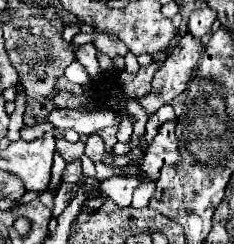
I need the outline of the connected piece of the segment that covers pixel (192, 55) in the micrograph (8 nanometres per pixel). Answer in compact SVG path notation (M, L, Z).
M186 35L180 45L168 55L164 65L156 71L152 79L152 89L148 95L140 99L144 111L154 115L162 105L170 105L182 91L186 91L188 81L198 67L198 59L202 55L200 39Z

